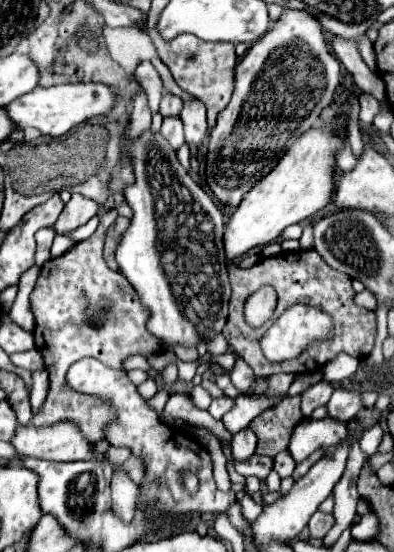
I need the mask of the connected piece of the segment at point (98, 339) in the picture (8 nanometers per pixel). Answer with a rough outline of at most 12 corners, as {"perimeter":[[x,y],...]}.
{"perimeter":[[97,230],[43,264],[31,310],[49,394],[33,426],[89,442],[113,414],[65,386],[81,358],[121,368],[161,346]]}

